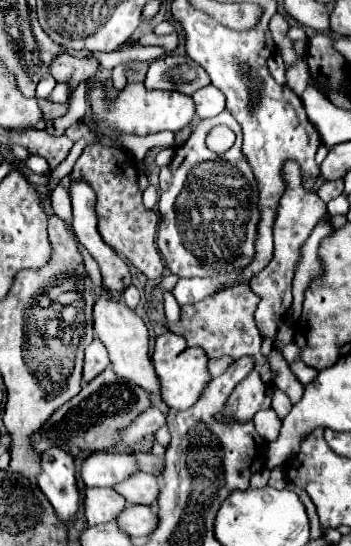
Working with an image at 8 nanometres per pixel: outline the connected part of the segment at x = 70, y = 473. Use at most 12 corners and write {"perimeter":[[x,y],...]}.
{"perimeter":[[40,453],[38,485],[66,523],[78,513],[76,459]]}

